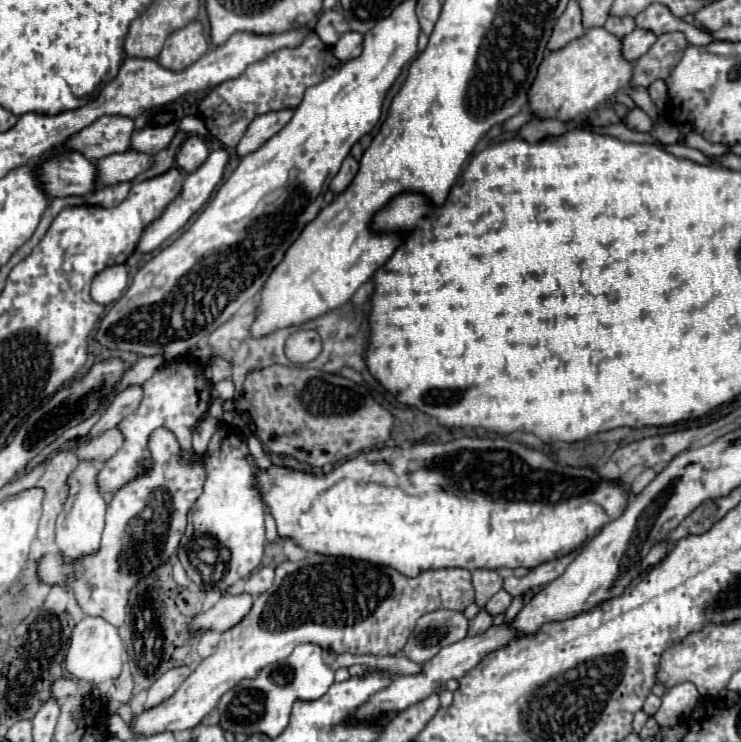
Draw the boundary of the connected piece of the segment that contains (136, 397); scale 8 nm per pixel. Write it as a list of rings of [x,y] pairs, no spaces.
[[[132,386],[132,388],[126,388],[124,392],[120,392],[112,400],[112,404],[106,408],[106,412],[100,416],[100,420],[92,426],[88,436],[96,438],[106,430],[116,428],[120,420],[124,420],[128,414],[132,414],[138,408],[140,400],[142,400],[142,388],[140,386]]]

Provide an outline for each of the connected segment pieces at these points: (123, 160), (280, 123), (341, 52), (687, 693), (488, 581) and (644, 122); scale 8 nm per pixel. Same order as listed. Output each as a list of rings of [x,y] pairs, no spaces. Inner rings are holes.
[[[128,150],[124,154],[112,154],[96,162],[98,184],[110,186],[118,182],[130,182],[152,166],[154,166],[154,156],[150,154],[142,154],[136,150]]]
[[[284,108],[284,110],[256,116],[252,120],[252,124],[248,126],[246,134],[242,136],[240,144],[236,146],[238,156],[246,156],[246,154],[254,152],[256,148],[260,148],[268,138],[272,138],[276,132],[280,132],[290,122],[292,114],[294,114],[292,108]]]
[[[346,32],[334,46],[332,46],[332,54],[340,60],[340,62],[348,62],[354,60],[362,54],[362,36],[358,32]]]
[[[680,682],[672,688],[668,688],[662,696],[662,706],[656,712],[656,722],[660,726],[674,726],[690,716],[694,710],[694,684],[692,682]]]
[[[474,570],[472,584],[476,590],[476,604],[482,608],[502,588],[502,578],[494,570]]]
[[[634,108],[628,112],[628,116],[622,118],[622,124],[628,126],[630,130],[638,130],[638,132],[650,132],[652,130],[652,120],[650,116],[640,110],[640,108]]]

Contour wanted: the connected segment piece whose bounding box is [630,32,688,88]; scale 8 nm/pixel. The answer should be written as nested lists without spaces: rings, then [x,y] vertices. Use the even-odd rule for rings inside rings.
[[[668,32],[658,36],[652,48],[634,62],[630,86],[648,88],[654,80],[666,80],[674,66],[680,62],[688,42],[682,32]]]

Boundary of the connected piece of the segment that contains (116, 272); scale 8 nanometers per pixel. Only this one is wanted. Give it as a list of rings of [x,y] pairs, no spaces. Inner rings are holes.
[[[125,264],[104,268],[92,282],[92,300],[108,306],[124,294],[128,285],[128,267]]]

